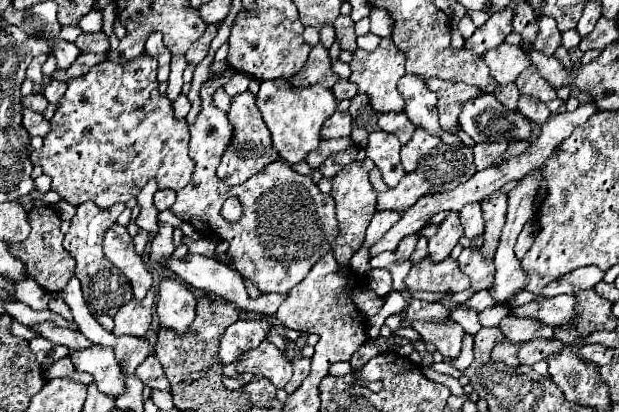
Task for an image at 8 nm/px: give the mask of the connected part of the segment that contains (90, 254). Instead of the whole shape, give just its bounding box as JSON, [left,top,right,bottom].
[63,201,133,317]

